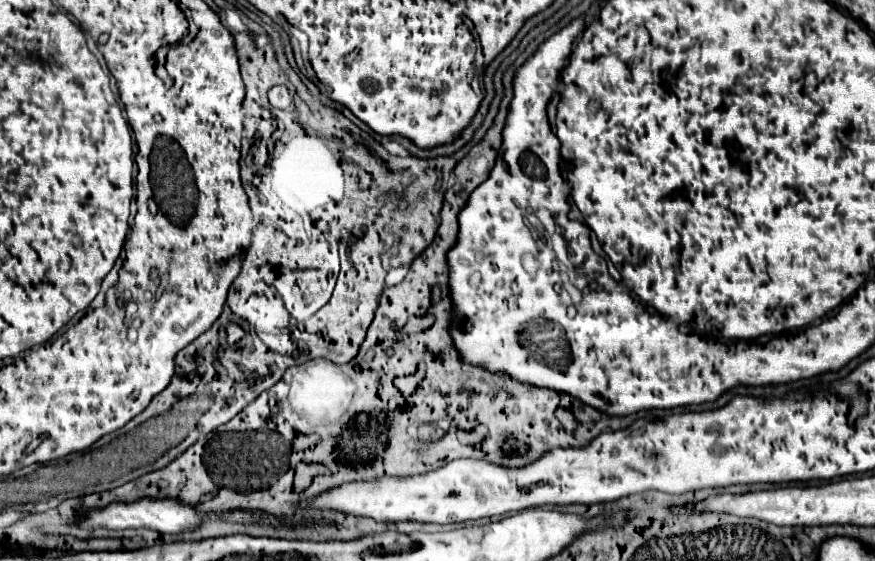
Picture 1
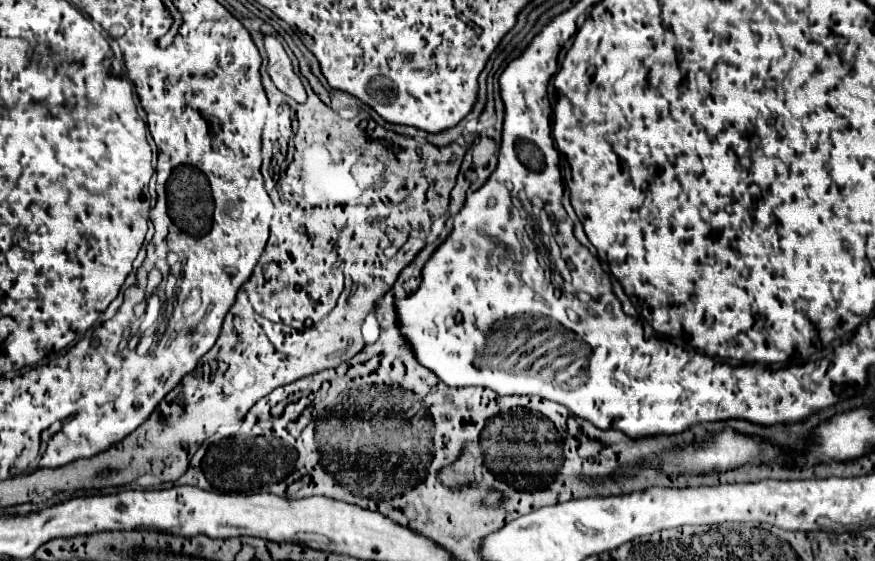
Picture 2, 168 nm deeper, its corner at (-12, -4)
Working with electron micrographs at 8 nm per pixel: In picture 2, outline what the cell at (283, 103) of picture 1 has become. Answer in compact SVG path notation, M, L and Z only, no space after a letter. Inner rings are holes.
M266 37L264 47L266 47L266 53L268 53L268 74L274 81L274 85L282 93L292 97L294 101L298 101L298 103L306 101L306 89L304 89L300 77L294 73L292 61L286 55L280 41L274 39L274 37Z

